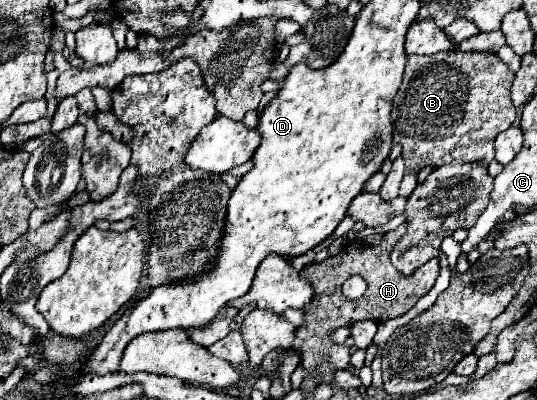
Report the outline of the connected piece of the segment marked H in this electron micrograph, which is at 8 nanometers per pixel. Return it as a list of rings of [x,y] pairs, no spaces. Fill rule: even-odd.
[[[402,224],[395,230],[387,232],[378,247],[369,246],[365,242],[349,240],[337,256],[329,256],[325,262],[313,262],[301,270],[301,276],[315,288],[315,304],[307,308],[305,322],[297,326],[295,340],[293,340],[293,350],[297,350],[303,356],[303,364],[311,368],[319,356],[331,356],[337,368],[345,368],[350,362],[350,351],[335,350],[335,344],[327,340],[327,330],[339,328],[339,326],[351,326],[357,320],[375,320],[375,322],[385,322],[389,318],[405,314],[423,294],[427,294],[437,276],[439,276],[439,260],[431,258],[429,262],[423,264],[423,268],[417,268],[411,276],[403,276],[397,268],[391,264],[390,254],[393,246],[405,235],[407,225]],[[359,274],[367,282],[367,292],[359,300],[347,300],[341,296],[341,284],[351,276]]]

